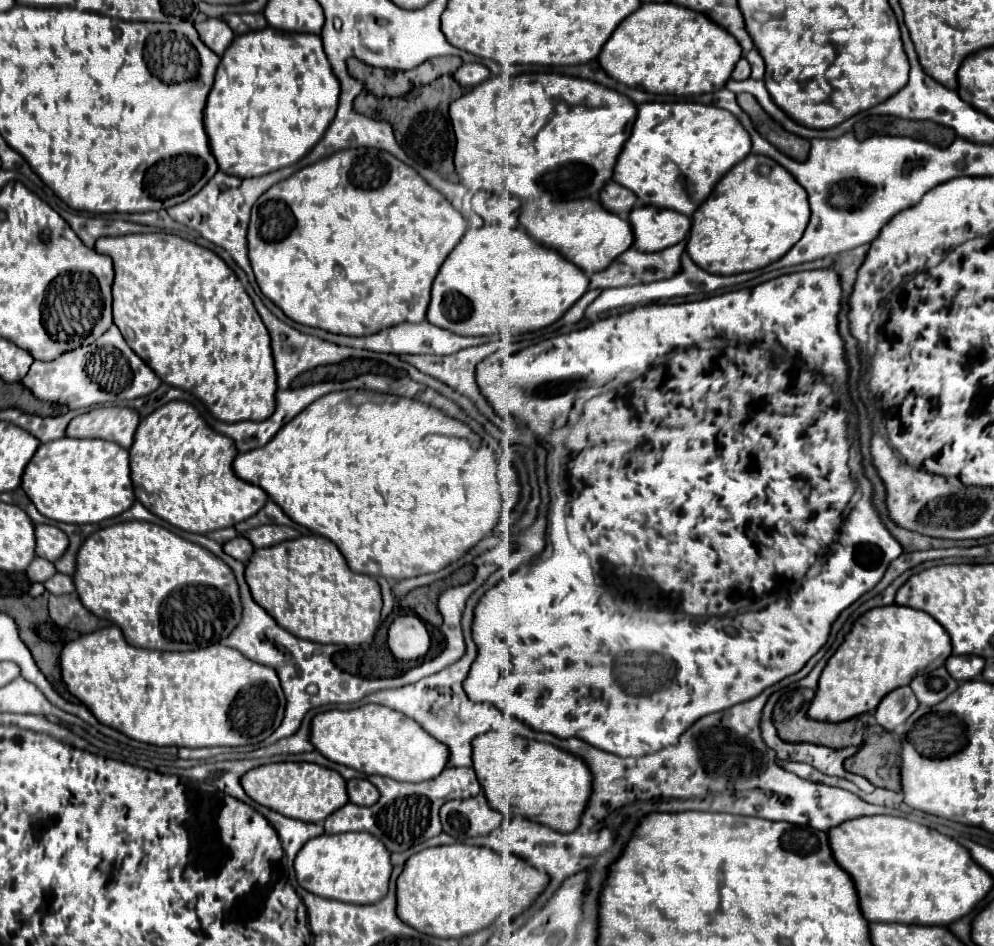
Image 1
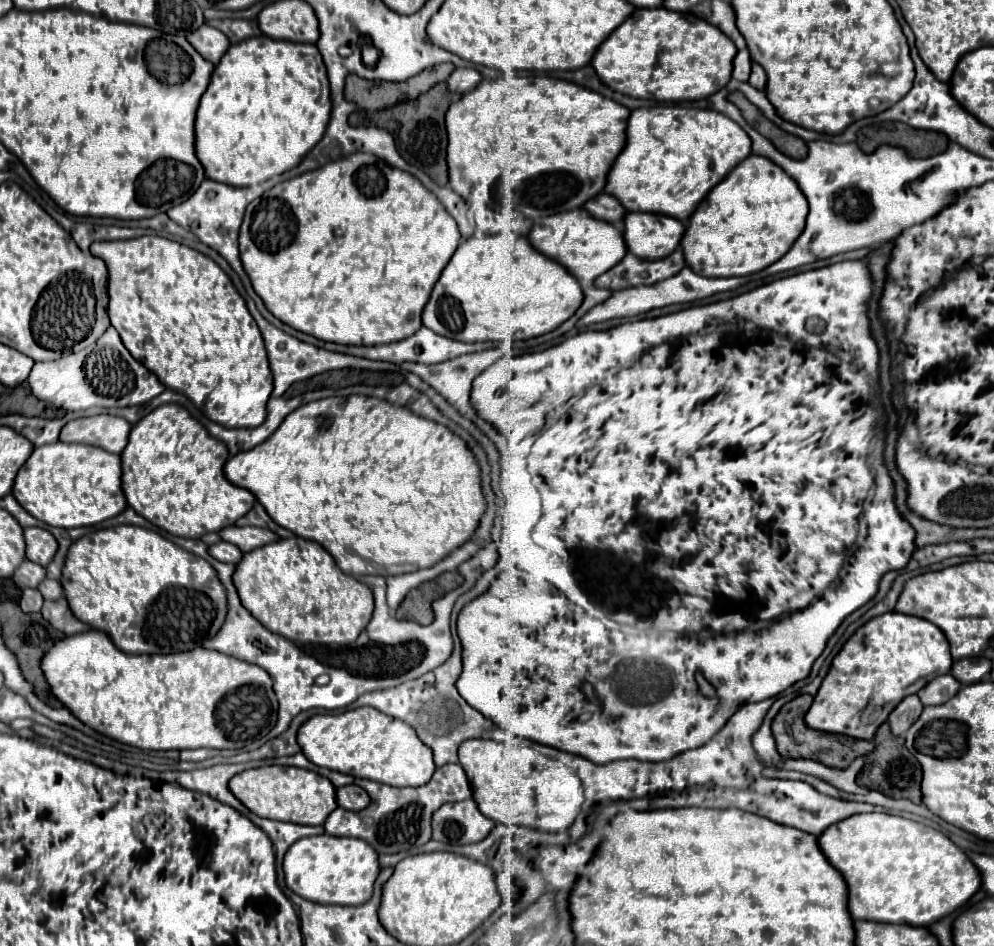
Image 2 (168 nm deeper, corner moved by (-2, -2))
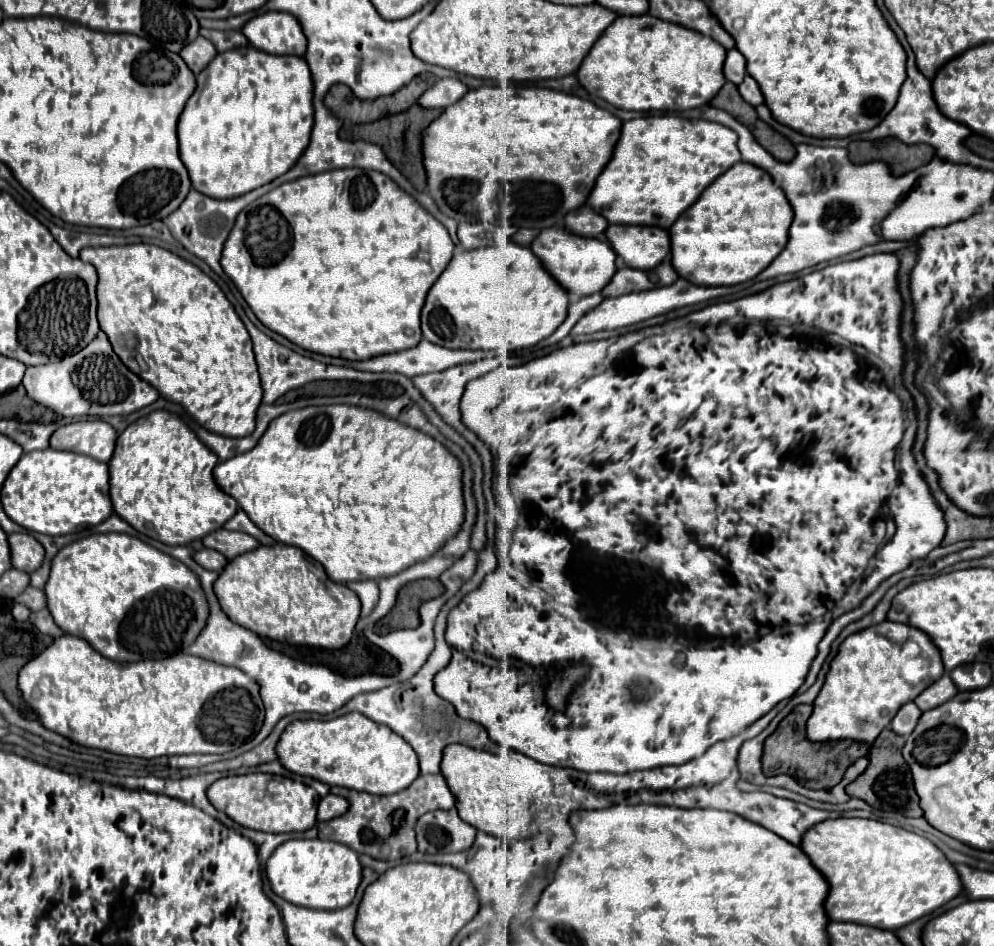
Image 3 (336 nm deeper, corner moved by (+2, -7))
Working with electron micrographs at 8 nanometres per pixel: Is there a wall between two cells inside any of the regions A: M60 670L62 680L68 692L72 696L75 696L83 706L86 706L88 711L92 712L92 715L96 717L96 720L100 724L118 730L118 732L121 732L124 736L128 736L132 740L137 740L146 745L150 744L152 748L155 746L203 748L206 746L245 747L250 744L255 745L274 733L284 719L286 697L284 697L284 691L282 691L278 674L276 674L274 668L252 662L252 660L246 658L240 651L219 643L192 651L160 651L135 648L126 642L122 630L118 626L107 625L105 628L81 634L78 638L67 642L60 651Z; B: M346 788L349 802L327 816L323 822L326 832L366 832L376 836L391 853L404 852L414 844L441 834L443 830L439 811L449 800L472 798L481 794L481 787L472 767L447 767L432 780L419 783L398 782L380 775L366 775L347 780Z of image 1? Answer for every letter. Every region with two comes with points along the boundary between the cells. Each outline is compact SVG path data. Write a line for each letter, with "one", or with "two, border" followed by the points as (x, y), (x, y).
A: one
B: two, border (365, 778), (376, 788), (378, 799), (371, 805), (349, 802)

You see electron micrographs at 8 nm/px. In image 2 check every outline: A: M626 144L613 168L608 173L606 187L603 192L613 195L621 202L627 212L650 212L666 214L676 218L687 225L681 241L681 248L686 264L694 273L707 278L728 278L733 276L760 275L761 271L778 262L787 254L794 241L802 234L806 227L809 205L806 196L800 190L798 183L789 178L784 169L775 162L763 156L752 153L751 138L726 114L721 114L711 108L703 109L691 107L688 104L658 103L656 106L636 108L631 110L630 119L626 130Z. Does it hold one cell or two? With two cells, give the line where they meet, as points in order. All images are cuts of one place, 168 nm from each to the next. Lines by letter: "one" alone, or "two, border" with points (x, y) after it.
A: two, border (751, 153), (742, 159), (697, 204), (696, 209), (690, 215), (686, 224)

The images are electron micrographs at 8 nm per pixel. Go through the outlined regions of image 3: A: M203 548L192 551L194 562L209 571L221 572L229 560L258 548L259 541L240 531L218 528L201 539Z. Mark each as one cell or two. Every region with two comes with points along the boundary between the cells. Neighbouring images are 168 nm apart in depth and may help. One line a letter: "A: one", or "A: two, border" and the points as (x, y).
A: two, border (203, 548), (207, 547), (217, 550), (228, 560)

